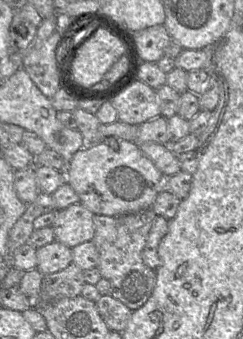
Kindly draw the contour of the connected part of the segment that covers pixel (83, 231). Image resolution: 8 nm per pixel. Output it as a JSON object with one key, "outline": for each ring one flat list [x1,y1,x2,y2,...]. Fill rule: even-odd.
{"outline":[[81,203,58,210,51,226,55,241,69,248,92,241,94,237,93,216,94,214]]}

